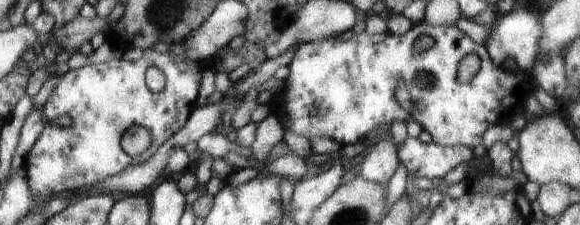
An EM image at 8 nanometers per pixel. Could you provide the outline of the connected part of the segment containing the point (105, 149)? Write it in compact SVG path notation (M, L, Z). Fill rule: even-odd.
M184 40L182 43L171 46L169 51L163 53L146 49L144 56L137 61L114 58L105 63L93 63L79 69L64 71L63 78L44 108L50 122L25 159L24 166L28 171L32 192L35 195L50 196L50 194L57 192L66 192L66 190L80 190L80 188L95 185L107 178L122 174L129 166L149 161L158 152L160 146L165 145L178 130L182 130L191 112L196 108L196 102L200 99L201 86L204 84L206 70L204 65L208 64L210 69L217 70L218 53L200 61L193 61L189 57L190 54L197 51L197 47L196 44L193 45ZM174 57L186 62L188 68L184 72L178 71L178 64ZM152 66L162 70L167 78L165 89L160 93L152 92L150 86L146 84L148 70ZM140 125L152 130L155 141L154 146L148 152L134 158L126 152L122 146L122 140L132 126Z

